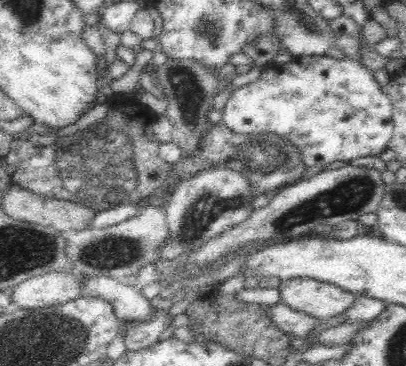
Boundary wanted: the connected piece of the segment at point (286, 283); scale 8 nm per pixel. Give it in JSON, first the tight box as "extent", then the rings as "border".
{"extent":[280,278,357,319],"border":[[[293,278],[280,280],[281,304],[291,307],[297,313],[305,313],[315,319],[326,319],[345,312],[357,297],[339,286],[320,282],[313,278]]]}

